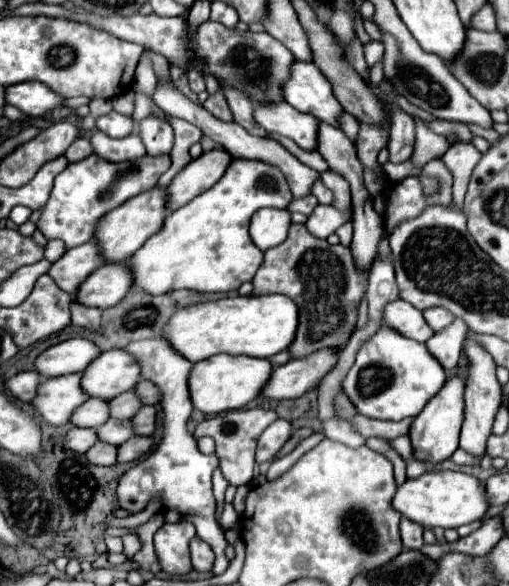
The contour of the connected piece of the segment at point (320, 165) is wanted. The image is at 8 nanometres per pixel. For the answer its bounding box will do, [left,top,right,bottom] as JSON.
[269,133,329,174]

